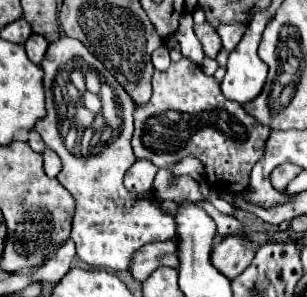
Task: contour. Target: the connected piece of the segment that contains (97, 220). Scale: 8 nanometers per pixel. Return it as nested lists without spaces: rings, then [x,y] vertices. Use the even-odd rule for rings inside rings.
[[[61,34],[55,42],[49,44],[49,50],[41,62],[41,68],[45,72],[43,84],[45,84],[45,96],[47,96],[47,118],[39,120],[35,124],[35,130],[41,134],[45,146],[59,154],[63,168],[57,174],[57,180],[77,200],[77,212],[75,212],[73,230],[71,230],[71,238],[77,246],[77,256],[91,268],[127,270],[131,262],[131,252],[139,250],[141,246],[149,242],[163,242],[175,236],[175,220],[169,212],[163,210],[161,200],[153,196],[153,192],[135,194],[123,186],[123,176],[127,168],[137,160],[131,148],[135,102],[123,90],[123,86],[115,82],[113,76],[109,80],[109,72],[105,70],[105,66],[95,56],[91,56],[91,52],[79,40],[69,38],[65,34]],[[73,60],[83,60],[87,66],[101,72],[107,78],[107,82],[111,82],[111,86],[115,88],[115,94],[121,100],[123,124],[121,124],[119,136],[113,142],[109,142],[99,154],[77,152],[65,144],[65,138],[69,136],[69,130],[71,130],[71,114],[69,114],[71,104],[67,104],[71,100],[69,96],[63,94],[63,86],[59,84],[59,72],[63,70],[65,64],[71,64]],[[55,102],[57,102],[57,110],[55,110]]]

